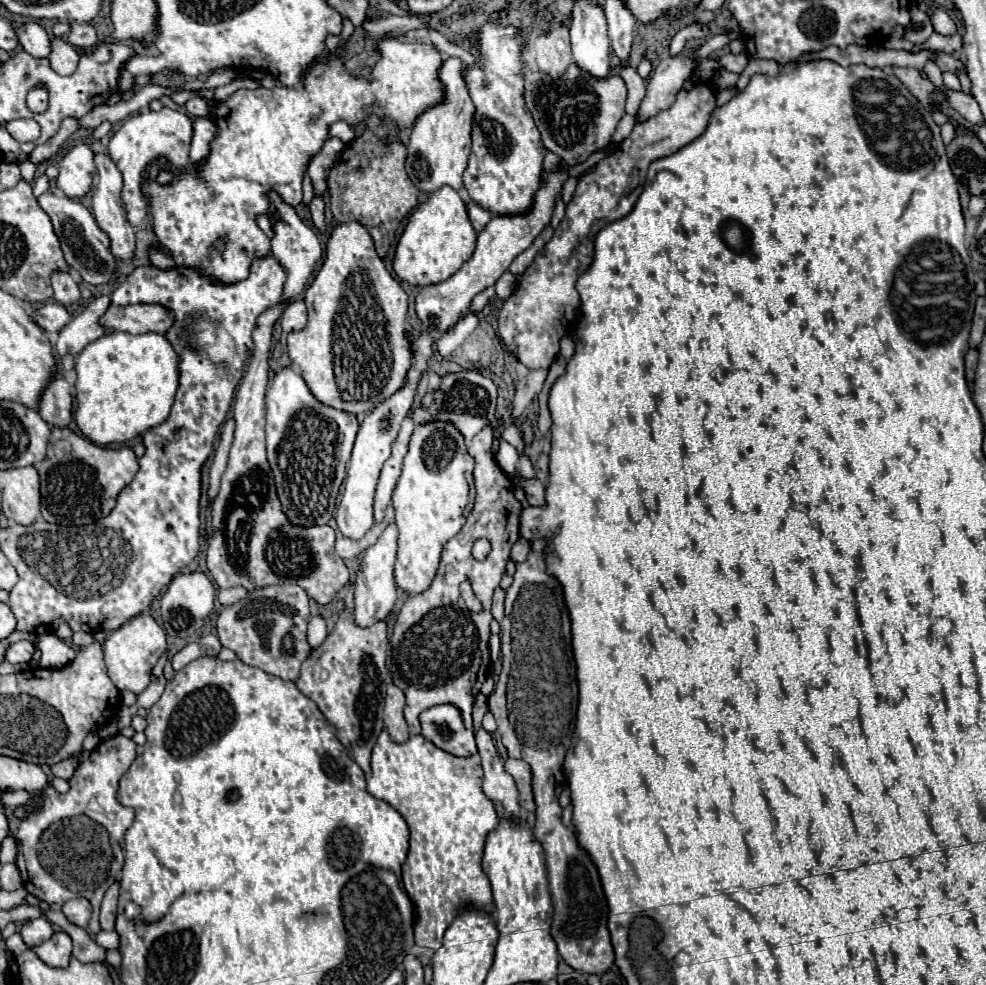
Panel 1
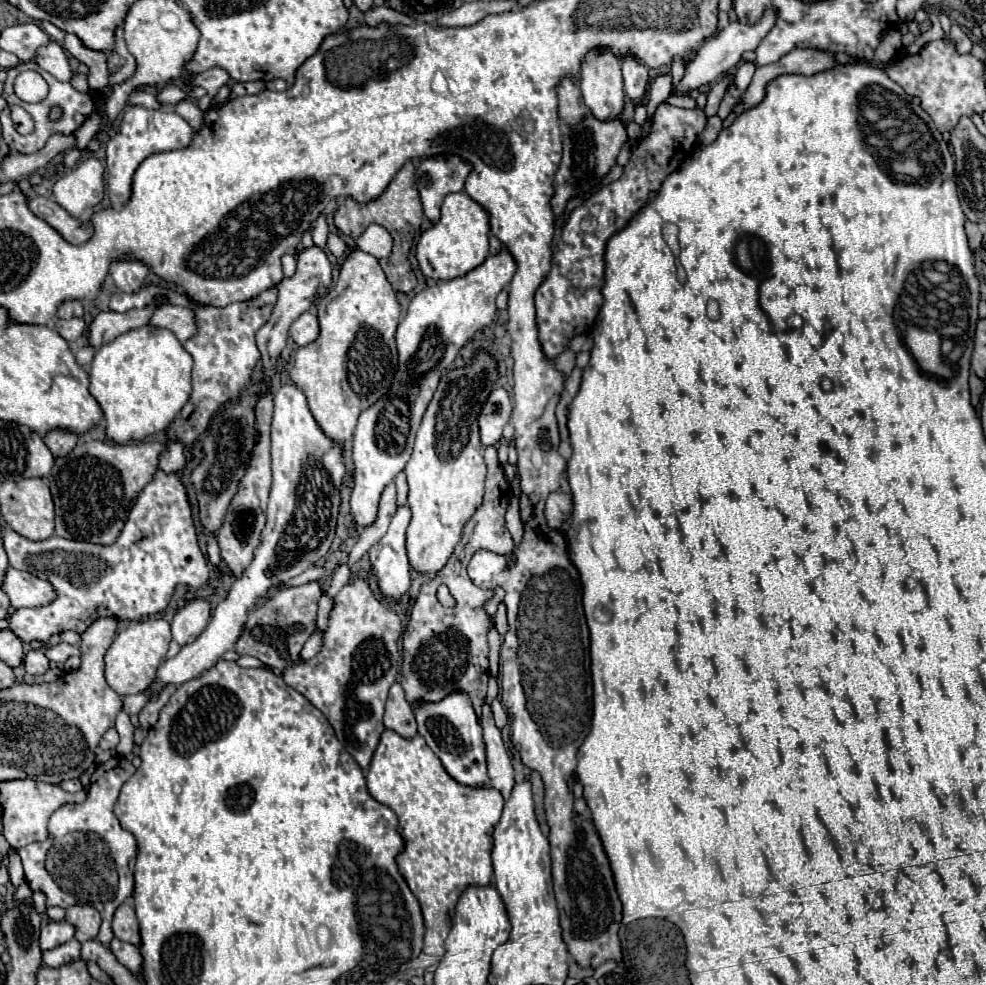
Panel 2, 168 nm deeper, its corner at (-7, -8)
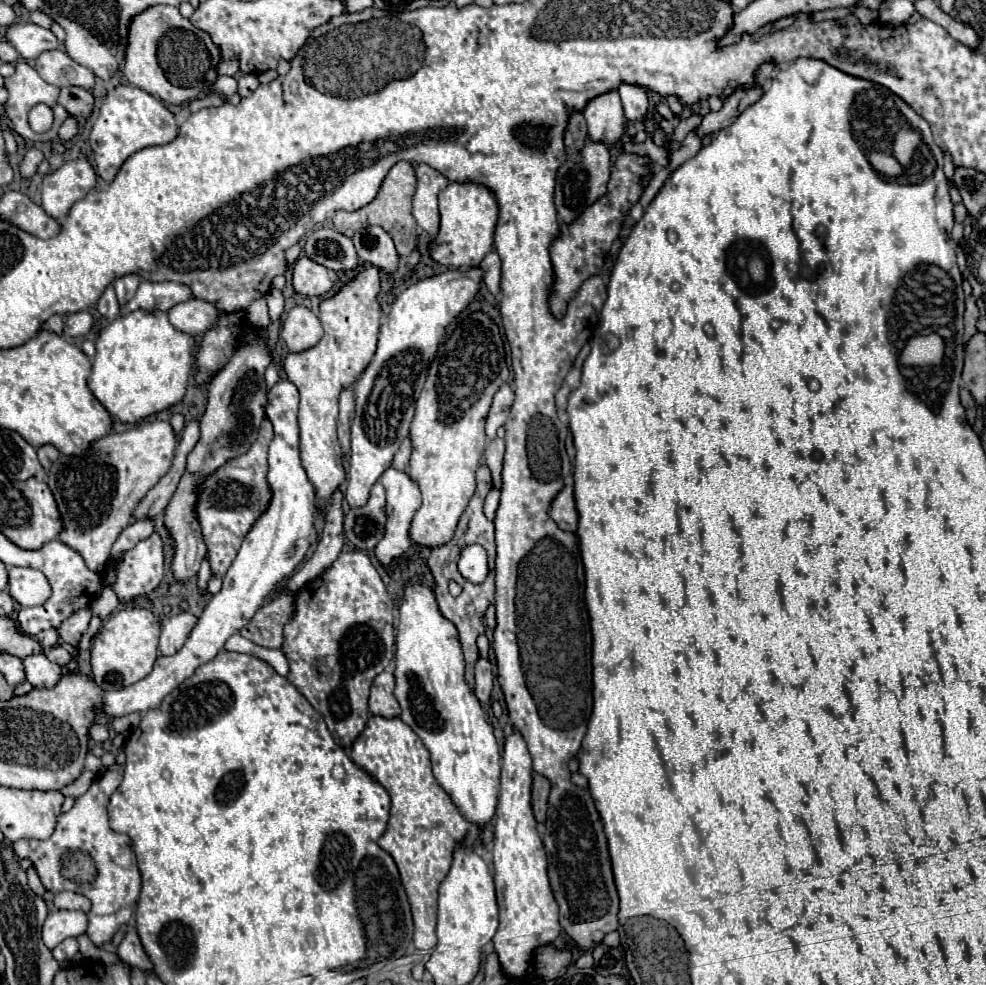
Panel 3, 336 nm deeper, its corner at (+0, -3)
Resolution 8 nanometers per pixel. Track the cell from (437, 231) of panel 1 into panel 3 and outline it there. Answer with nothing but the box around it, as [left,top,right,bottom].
[430,183,498,267]

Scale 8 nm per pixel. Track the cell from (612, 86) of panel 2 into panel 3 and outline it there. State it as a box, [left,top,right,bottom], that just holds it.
[582,89,624,145]

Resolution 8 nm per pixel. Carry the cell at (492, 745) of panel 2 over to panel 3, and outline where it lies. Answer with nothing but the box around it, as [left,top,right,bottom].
[474,659,492,707]

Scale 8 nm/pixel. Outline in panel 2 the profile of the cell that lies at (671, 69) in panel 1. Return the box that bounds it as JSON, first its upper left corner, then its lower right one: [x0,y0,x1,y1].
[679,8,777,96]

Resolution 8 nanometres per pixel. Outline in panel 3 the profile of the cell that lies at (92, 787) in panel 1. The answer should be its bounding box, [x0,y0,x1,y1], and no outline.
[12,771,140,947]

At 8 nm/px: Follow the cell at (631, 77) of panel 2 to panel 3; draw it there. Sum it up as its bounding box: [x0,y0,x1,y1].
[618,83,648,121]

